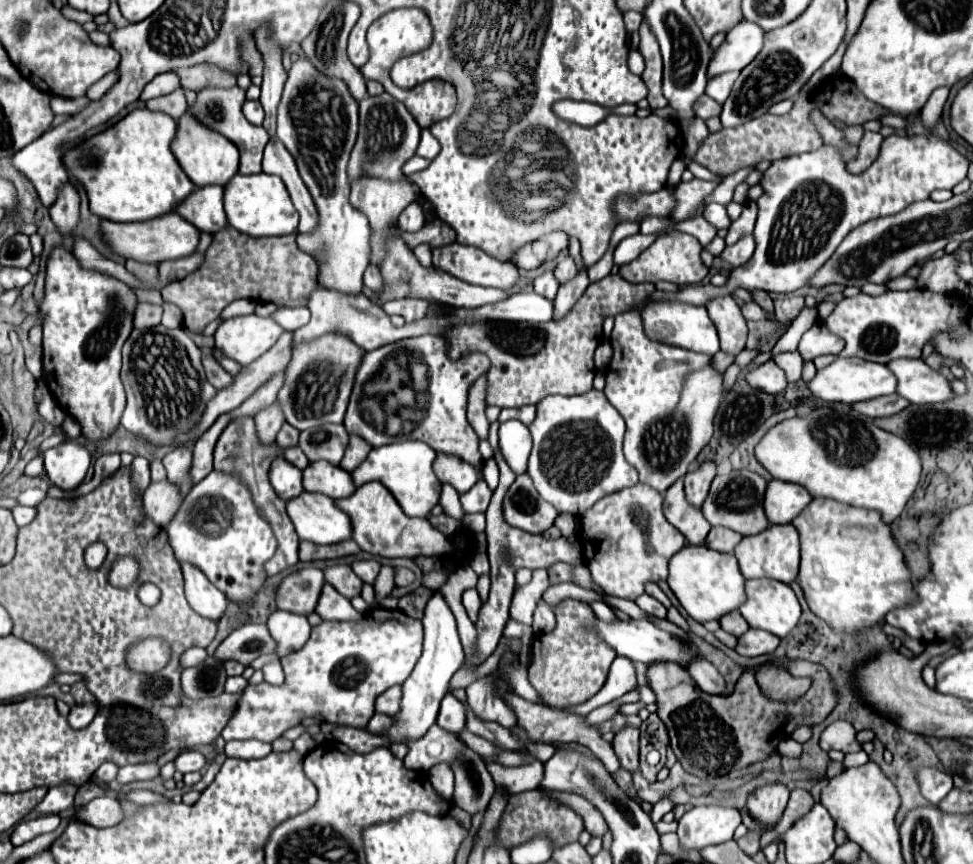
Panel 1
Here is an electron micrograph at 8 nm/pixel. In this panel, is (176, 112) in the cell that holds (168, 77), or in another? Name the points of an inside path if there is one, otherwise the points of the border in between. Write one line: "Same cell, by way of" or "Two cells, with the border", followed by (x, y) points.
Two cells, with the border (146, 102), (147, 100), (170, 94), (181, 87)

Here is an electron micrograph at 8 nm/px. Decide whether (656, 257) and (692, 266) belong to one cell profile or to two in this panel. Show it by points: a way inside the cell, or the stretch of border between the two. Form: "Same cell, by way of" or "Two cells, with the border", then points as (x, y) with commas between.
Same cell, by way of (656, 267)

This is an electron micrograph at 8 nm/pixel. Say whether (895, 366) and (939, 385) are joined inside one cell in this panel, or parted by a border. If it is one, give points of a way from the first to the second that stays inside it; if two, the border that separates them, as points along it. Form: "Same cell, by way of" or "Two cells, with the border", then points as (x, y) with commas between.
Same cell, by way of (916, 377)

